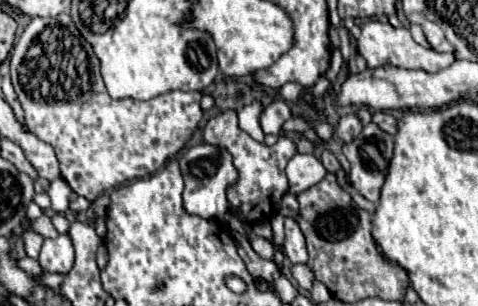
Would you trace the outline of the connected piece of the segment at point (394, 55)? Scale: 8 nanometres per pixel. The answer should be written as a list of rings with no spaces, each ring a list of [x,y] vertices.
[[[368,21],[362,25],[362,33],[358,37],[358,53],[366,59],[368,69],[394,65],[394,67],[410,69],[410,71],[420,69],[426,73],[438,73],[438,69],[446,69],[454,63],[452,53],[438,53],[434,49],[426,49],[412,39],[408,29],[404,29],[404,27],[394,29],[390,23],[380,23],[380,21]]]

